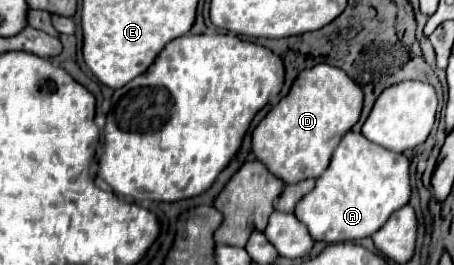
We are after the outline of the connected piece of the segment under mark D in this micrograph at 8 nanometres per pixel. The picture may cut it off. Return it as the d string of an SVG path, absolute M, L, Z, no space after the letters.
M316 65L314 69L306 69L294 81L290 93L282 97L282 101L266 115L266 119L254 129L254 153L258 161L268 165L274 175L280 175L282 181L298 183L304 179L318 179L330 165L332 153L338 147L340 139L358 123L364 107L364 93L360 85L356 85L342 69L332 65Z

